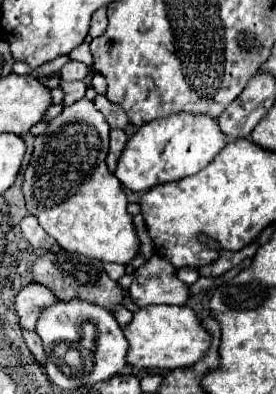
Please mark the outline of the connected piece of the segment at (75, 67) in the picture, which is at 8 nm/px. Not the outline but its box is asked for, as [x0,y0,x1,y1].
[59,60,89,80]

